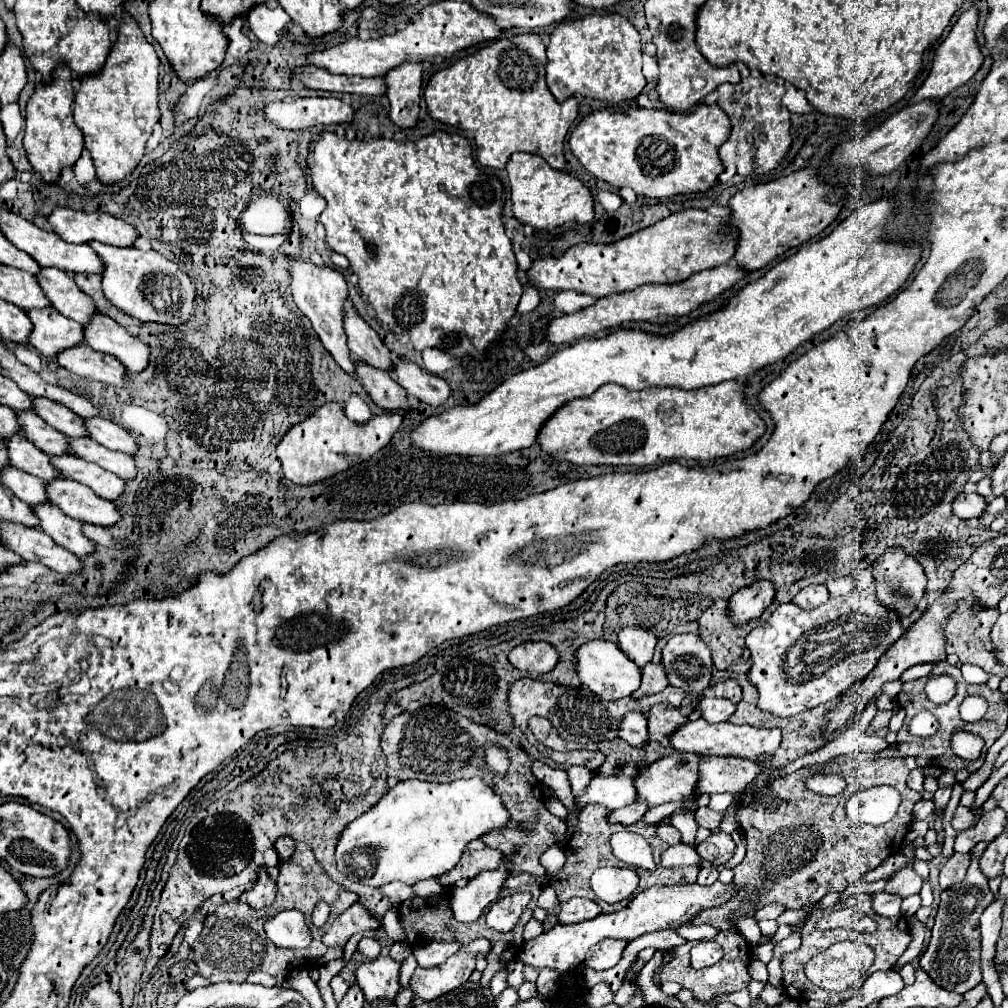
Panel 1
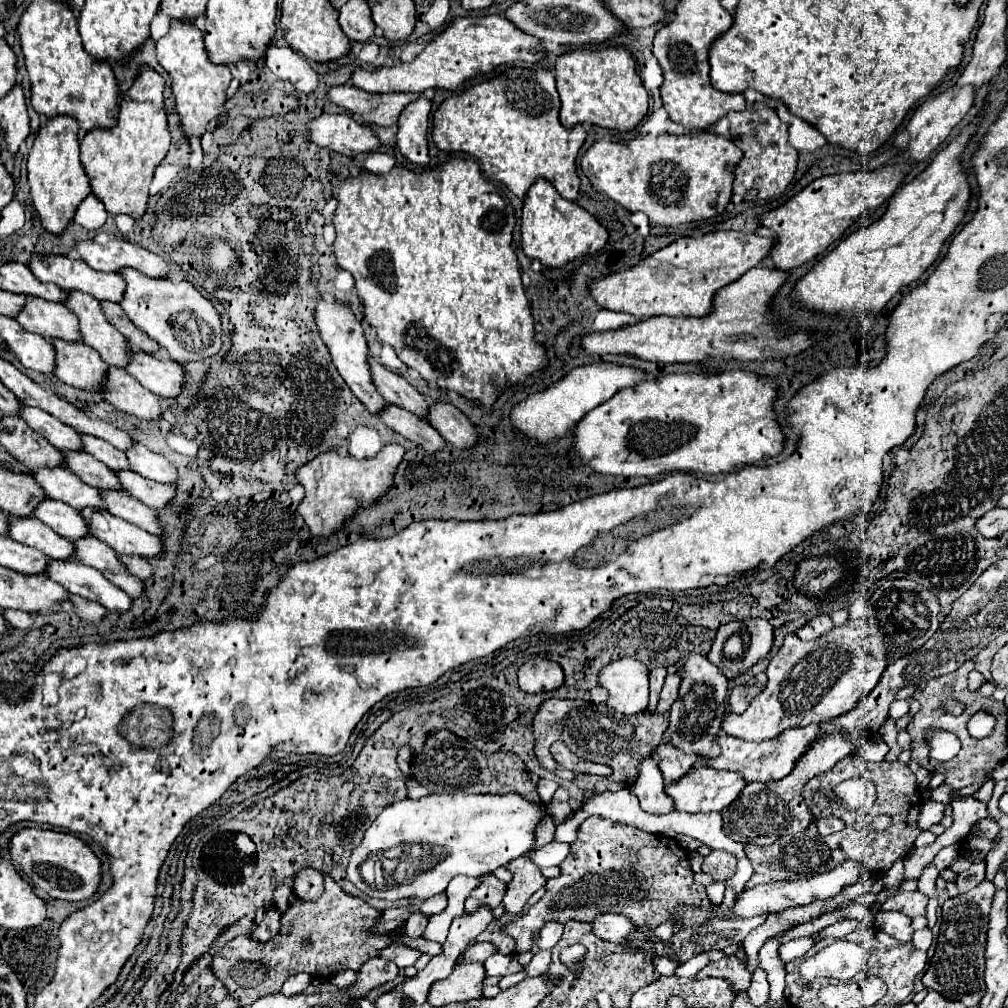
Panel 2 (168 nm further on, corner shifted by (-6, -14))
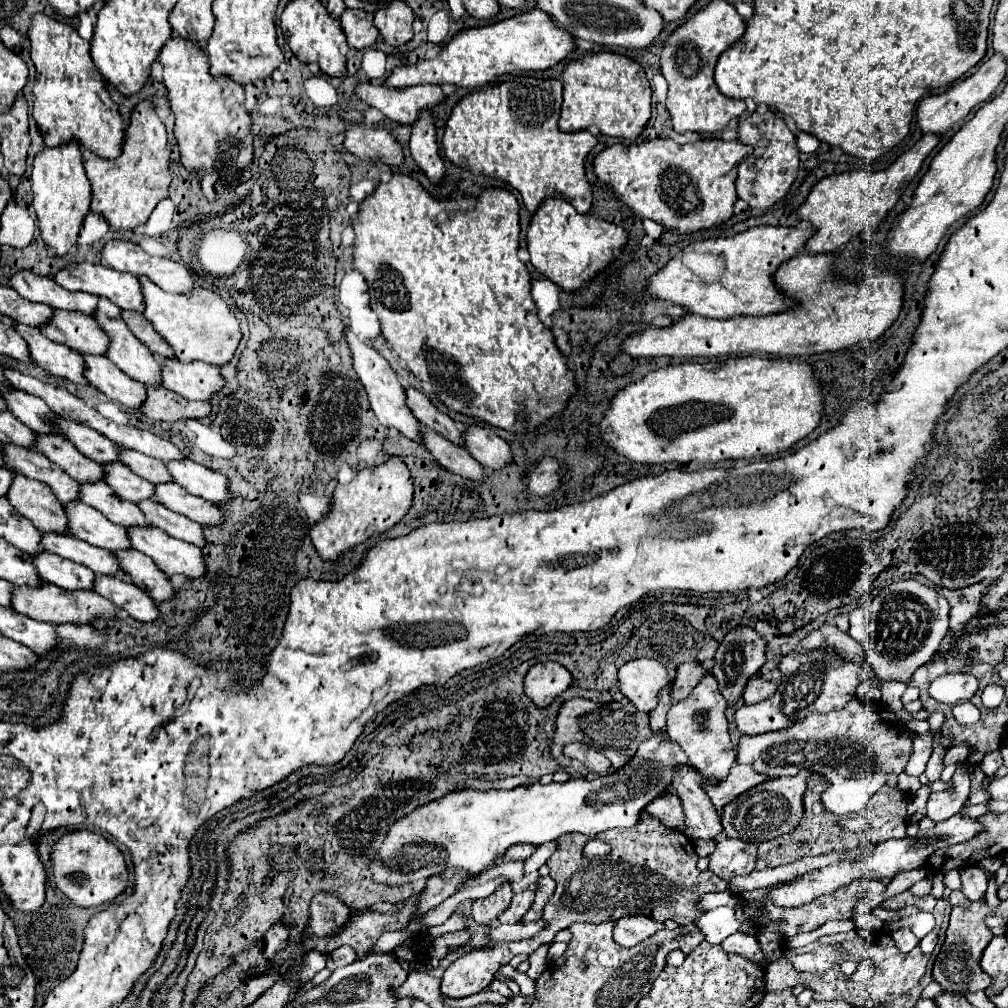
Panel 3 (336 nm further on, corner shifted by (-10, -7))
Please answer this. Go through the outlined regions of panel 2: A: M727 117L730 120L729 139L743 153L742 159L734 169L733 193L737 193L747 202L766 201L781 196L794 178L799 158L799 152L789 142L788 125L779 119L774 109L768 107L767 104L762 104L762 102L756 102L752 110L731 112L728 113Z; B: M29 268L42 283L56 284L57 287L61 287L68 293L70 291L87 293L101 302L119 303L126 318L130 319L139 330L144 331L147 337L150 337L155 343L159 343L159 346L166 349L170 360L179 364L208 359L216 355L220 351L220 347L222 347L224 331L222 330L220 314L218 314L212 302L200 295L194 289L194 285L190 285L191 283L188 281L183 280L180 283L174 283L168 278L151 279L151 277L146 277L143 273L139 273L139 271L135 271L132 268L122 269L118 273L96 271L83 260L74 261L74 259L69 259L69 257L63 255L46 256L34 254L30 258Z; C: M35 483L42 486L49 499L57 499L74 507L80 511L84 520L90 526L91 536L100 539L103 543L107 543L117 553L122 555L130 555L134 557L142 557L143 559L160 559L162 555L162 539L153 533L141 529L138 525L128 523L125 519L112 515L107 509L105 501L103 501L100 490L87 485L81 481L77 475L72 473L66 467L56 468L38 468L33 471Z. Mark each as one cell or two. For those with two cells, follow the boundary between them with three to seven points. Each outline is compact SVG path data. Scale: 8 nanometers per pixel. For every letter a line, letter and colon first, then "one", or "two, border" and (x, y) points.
A: one
B: two, border (120, 272), (119, 274), (124, 279), (125, 287), (119, 304)
C: two, border (79, 510), (85, 507), (91, 507), (100, 511), (107, 510)

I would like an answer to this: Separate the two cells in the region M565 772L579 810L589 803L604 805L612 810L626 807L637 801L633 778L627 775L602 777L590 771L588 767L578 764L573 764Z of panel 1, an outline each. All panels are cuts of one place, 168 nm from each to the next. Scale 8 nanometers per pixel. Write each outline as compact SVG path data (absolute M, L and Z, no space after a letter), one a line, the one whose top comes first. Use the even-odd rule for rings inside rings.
M573 764L567 771L568 783L570 783L570 789L572 789L572 795L579 797L580 794L585 793L588 789L590 781L595 777L595 772L590 771L588 767L582 767L582 765Z
M595 774L585 793L575 797L575 804L582 810L589 803L604 805L609 810L619 809L637 801L633 778L627 775L610 775L602 777Z

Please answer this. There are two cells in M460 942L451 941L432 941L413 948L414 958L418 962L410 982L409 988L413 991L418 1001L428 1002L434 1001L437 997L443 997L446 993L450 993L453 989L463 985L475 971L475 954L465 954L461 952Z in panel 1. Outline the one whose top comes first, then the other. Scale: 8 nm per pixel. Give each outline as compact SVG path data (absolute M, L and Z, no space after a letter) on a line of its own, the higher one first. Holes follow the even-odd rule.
M432 941L431 943L426 943L420 945L420 947L413 948L414 958L418 962L419 967L424 969L433 969L438 967L438 965L447 961L450 956L456 954L461 950L460 942L451 941Z
M457 952L433 969L416 967L409 988L418 1001L434 1001L463 985L475 971L475 954Z

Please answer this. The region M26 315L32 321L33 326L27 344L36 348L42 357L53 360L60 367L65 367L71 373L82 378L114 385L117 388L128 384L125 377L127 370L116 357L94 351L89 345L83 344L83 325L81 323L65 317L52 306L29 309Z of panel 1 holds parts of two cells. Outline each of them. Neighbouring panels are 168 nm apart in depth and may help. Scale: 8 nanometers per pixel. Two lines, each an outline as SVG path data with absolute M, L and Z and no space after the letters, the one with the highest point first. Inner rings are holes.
M54 307L32 308L26 315L33 326L27 344L36 348L42 357L53 360L57 353L83 344L83 325Z
M86 344L75 345L57 353L53 361L82 378L114 385L117 388L128 384L125 377L127 370L116 357L94 351Z

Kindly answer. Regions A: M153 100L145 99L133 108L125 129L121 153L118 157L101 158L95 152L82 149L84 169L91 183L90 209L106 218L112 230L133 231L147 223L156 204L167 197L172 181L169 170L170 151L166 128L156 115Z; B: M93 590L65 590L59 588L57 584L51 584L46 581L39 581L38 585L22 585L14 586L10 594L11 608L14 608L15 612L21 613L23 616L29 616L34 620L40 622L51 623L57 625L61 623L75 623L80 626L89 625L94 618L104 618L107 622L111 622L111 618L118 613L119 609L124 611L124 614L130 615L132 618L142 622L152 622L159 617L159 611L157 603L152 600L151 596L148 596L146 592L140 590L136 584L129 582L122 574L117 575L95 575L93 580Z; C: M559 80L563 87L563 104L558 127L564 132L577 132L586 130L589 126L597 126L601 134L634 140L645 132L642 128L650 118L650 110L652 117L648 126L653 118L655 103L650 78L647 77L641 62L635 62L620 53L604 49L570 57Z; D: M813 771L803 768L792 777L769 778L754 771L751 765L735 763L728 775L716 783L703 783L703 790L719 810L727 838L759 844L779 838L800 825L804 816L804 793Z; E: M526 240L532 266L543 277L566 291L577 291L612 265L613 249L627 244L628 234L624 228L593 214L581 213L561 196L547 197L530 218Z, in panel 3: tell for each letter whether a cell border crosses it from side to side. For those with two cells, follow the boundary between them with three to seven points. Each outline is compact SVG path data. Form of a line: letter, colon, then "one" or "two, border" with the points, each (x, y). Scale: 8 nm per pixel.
A: one
B: two, border (92, 590), (106, 597), (119, 608)
C: one
D: two, border (769, 778), (746, 789), (719, 811)
E: one

